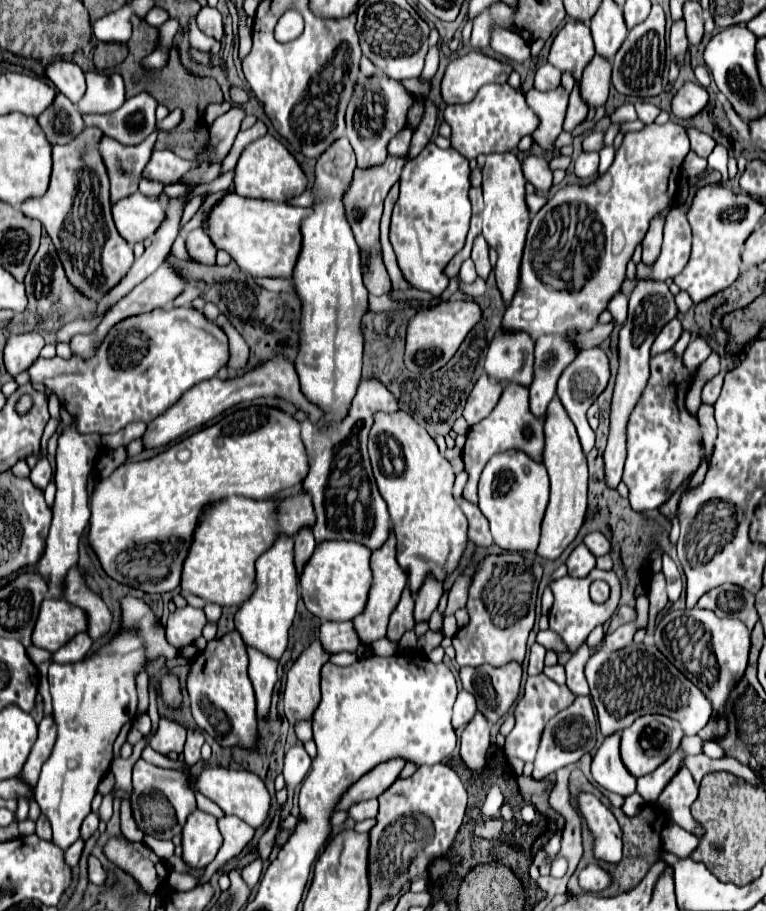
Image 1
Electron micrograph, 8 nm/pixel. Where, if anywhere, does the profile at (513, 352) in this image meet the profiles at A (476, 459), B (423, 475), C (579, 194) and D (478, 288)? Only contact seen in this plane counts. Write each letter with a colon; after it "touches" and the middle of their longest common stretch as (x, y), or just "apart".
A: touches (516, 383)
B: apart
C: touches (517, 332)
D: apart

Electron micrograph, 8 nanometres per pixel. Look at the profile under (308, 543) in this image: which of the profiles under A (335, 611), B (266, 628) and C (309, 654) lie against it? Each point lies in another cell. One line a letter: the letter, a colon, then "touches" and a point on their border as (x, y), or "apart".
A: touches (309, 558)
B: touches (293, 556)
C: apart

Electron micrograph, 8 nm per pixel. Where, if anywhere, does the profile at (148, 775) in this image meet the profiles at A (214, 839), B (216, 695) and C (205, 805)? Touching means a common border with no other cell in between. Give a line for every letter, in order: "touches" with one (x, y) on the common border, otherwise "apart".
A: touches (186, 820)
B: apart
C: touches (195, 799)

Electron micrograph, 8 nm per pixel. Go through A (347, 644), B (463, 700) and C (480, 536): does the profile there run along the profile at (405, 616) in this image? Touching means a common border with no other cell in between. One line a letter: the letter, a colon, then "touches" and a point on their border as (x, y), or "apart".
A: apart
B: apart
C: apart

